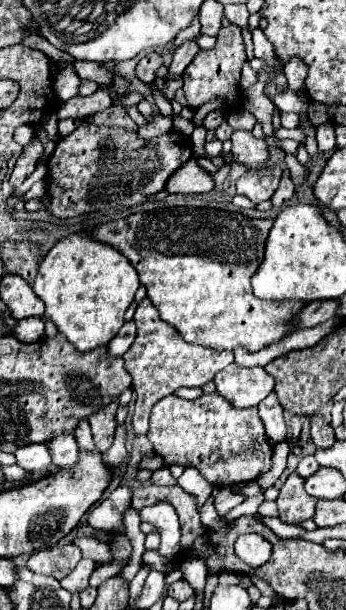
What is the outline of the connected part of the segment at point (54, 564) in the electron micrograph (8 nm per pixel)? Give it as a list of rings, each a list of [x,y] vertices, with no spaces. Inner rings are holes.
[[[63,542],[35,552],[29,558],[27,568],[37,574],[47,574],[57,580],[63,580],[77,566],[79,560],[81,560],[81,550],[75,544]]]

